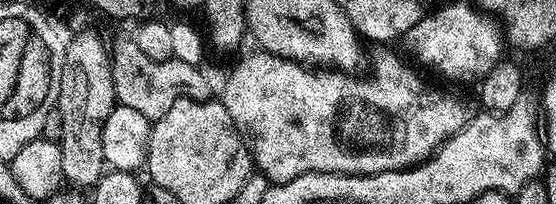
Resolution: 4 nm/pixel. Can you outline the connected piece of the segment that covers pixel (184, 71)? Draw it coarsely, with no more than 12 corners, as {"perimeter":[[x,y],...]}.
{"perimeter":[[110,45],[117,102],[157,121],[178,99],[206,101],[203,68]]}

